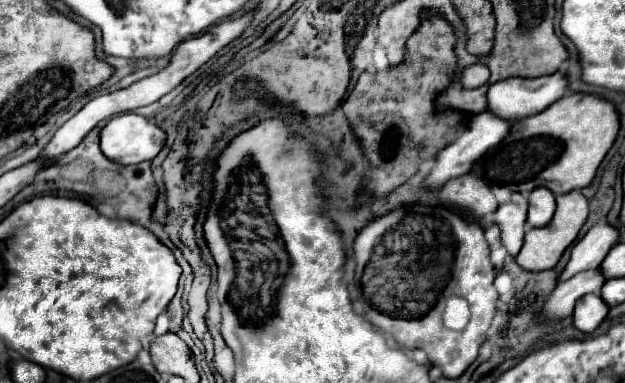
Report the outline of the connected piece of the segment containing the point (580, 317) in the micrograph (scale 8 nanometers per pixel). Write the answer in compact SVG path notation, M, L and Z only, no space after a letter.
M587 294L577 302L577 306L573 310L573 326L579 332L589 334L603 322L603 318L607 316L607 310L609 310L609 306L601 300L601 296Z

